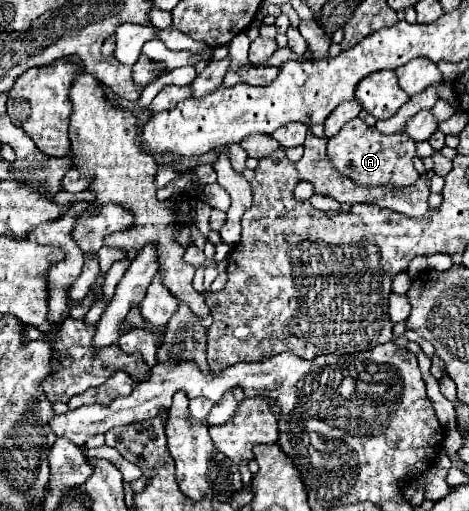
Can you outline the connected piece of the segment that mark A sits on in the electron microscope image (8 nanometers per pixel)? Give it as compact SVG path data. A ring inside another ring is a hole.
M350 120L334 138L328 140L328 158L332 166L354 184L360 186L390 186L392 190L400 190L412 186L420 174L416 172L412 160L416 156L416 142L404 138L402 134L380 134L376 128L366 126L362 120Z

